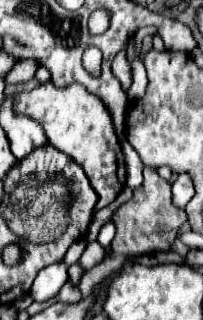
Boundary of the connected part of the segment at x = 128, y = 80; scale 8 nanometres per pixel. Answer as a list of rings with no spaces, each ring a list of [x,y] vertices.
[[[120,51],[113,60],[112,72],[114,76],[120,81],[122,88],[127,92],[132,84],[132,73],[130,73],[130,65],[124,51]]]

